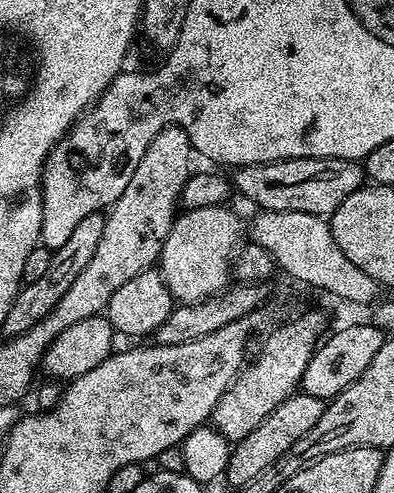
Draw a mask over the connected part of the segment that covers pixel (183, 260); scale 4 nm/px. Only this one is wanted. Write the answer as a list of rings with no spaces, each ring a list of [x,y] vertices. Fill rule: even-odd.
[[[230,206],[206,207],[183,211],[169,229],[169,237],[165,237],[165,245],[159,254],[157,264],[165,285],[169,289],[172,300],[176,304],[200,303],[209,297],[227,290],[233,279],[233,260],[245,239],[245,223],[231,212]]]

